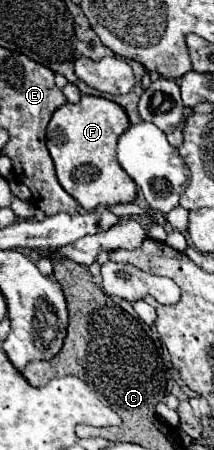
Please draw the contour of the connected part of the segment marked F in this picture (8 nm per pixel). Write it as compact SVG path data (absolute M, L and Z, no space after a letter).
M83 95L79 103L65 103L53 113L47 127L47 149L61 187L75 197L83 209L91 211L101 205L109 207L135 201L137 185L115 157L117 139L127 127L129 119L123 107L97 95Z

